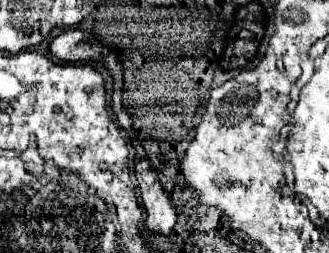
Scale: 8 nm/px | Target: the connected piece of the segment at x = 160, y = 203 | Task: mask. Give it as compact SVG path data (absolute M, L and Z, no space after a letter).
M144 157L139 165L143 165L143 169L136 168L135 175L138 181L143 206L147 210L147 218L145 218L145 228L151 234L161 234L161 236L169 236L177 214L171 206L169 196L163 192L163 186L158 179L157 173L152 173L151 163L148 158Z

